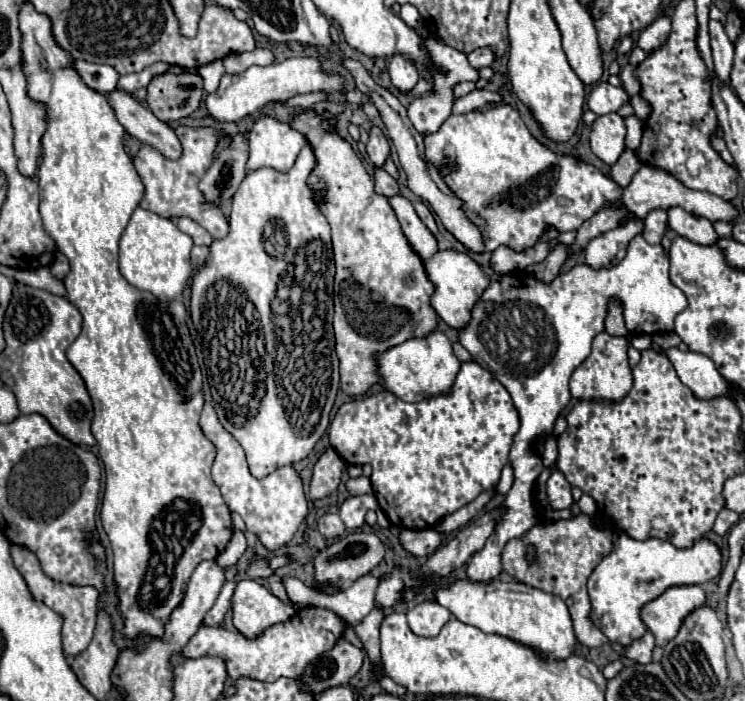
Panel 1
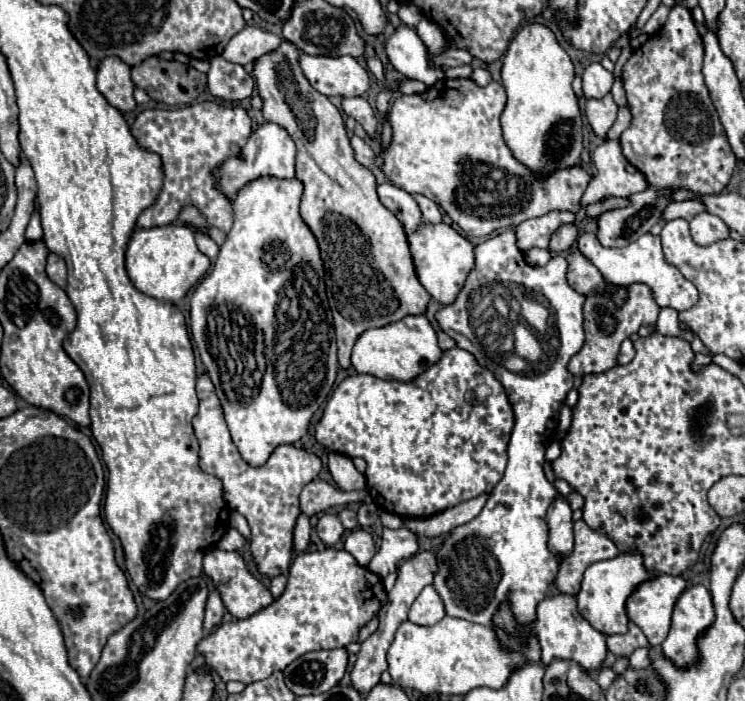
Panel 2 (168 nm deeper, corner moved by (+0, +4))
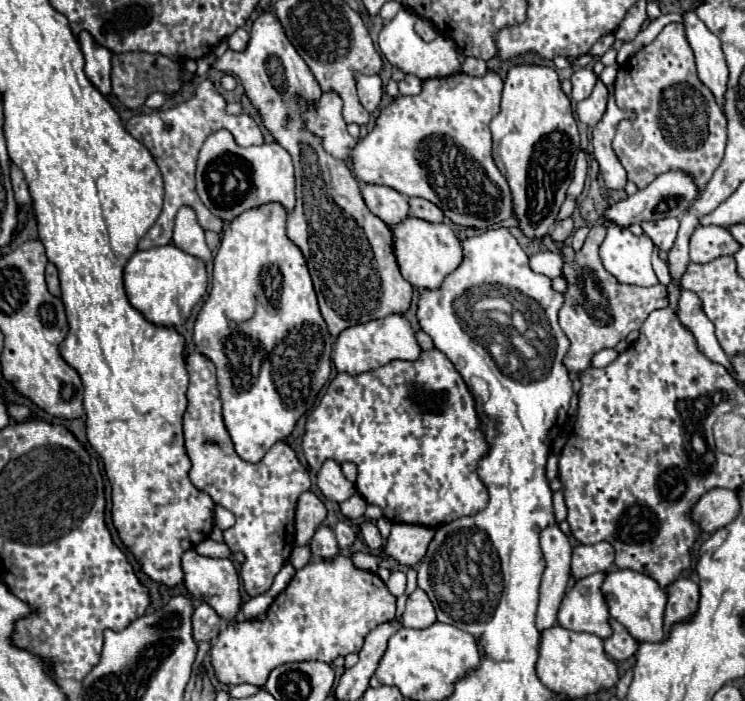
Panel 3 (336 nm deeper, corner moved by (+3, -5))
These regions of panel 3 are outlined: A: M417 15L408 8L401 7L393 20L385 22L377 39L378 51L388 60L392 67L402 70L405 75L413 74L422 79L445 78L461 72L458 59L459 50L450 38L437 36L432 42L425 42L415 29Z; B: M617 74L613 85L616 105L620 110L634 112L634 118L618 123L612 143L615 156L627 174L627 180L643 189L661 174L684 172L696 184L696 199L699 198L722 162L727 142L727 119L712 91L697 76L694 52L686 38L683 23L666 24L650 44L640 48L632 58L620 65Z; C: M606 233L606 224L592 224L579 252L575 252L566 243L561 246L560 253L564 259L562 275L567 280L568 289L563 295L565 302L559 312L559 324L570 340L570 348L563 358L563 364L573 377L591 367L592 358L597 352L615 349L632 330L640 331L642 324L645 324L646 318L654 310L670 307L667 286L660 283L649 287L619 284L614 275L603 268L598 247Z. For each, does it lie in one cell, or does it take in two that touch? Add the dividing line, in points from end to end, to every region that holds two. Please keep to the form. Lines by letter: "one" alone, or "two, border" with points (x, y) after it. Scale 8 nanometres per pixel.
A: one
B: one
C: one

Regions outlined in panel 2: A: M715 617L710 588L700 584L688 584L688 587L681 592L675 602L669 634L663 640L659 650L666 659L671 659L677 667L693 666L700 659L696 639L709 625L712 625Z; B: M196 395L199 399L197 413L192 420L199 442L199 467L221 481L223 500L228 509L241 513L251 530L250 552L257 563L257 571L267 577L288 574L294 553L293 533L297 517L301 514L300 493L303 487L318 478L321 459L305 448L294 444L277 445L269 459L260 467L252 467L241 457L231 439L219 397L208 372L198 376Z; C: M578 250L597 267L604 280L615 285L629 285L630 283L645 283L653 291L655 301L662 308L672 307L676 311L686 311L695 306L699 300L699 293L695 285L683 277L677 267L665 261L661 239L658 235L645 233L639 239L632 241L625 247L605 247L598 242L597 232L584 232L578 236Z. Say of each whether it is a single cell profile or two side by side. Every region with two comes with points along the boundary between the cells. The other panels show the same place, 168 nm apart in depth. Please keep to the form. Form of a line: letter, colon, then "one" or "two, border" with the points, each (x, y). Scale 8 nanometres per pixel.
A: one
B: one
C: one

